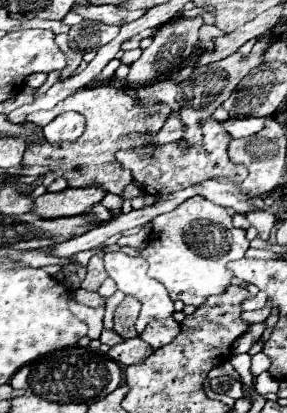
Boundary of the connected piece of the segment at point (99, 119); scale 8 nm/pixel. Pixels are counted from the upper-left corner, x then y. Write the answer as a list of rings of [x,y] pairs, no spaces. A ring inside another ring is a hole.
[[[92,86],[82,88],[76,94],[56,105],[56,110],[73,110],[86,116],[86,130],[76,142],[62,142],[62,146],[52,144],[32,144],[22,160],[22,166],[48,166],[50,172],[46,180],[56,180],[64,176],[68,186],[104,186],[110,194],[122,194],[124,186],[132,182],[132,172],[122,168],[116,160],[118,150],[144,150],[144,134],[156,134],[160,126],[168,120],[172,110],[162,102],[140,102],[138,98],[128,96],[122,88],[114,86]]]

